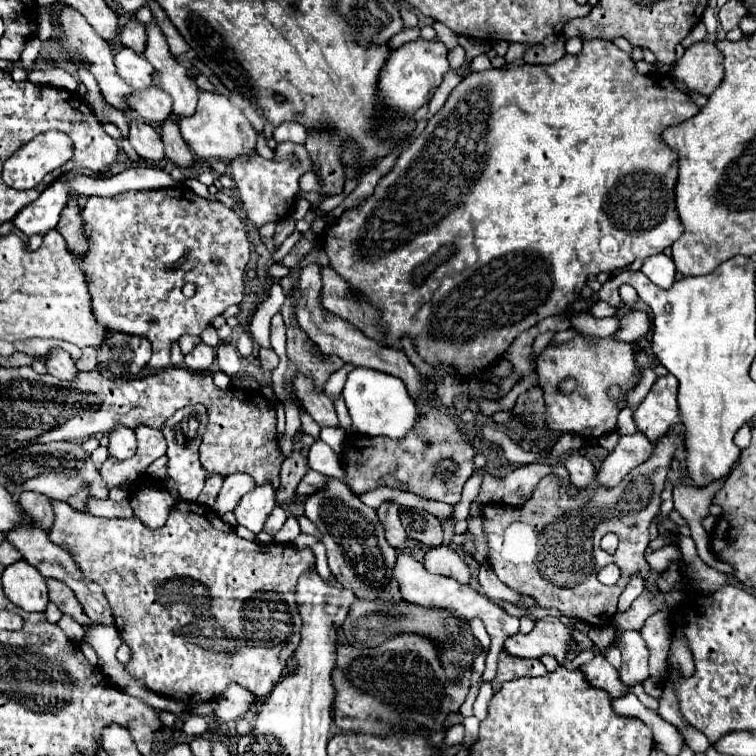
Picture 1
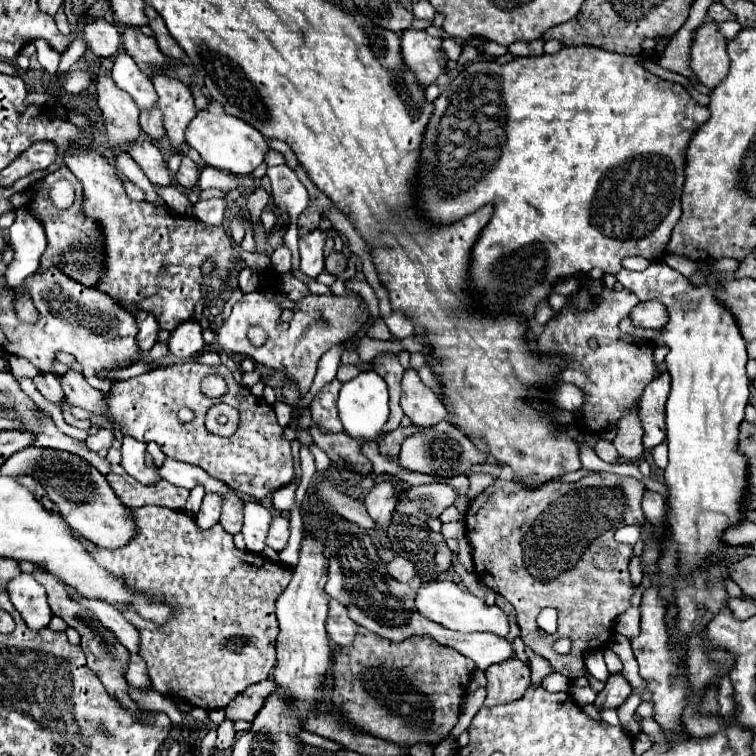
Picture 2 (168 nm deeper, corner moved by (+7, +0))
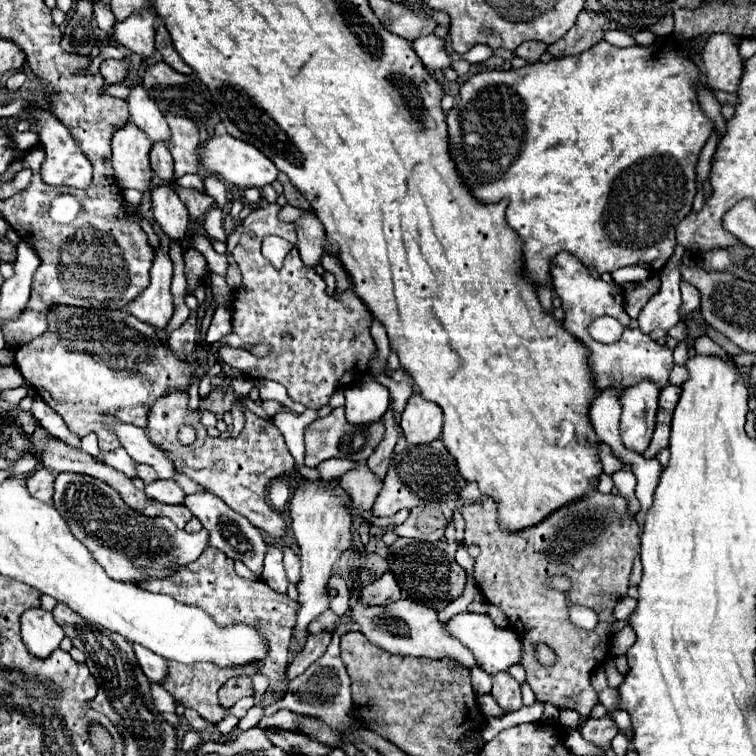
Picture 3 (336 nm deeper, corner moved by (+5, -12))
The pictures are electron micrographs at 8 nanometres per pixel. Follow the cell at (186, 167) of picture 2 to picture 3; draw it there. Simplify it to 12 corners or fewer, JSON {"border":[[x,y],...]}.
{"border":[[177,188],[181,202],[191,218],[203,214],[215,202],[193,188]]}

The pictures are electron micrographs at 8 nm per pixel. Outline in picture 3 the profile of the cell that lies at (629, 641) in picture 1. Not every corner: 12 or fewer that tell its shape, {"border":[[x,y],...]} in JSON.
{"border":[[611,716],[589,718],[581,736],[603,750],[619,732]]}

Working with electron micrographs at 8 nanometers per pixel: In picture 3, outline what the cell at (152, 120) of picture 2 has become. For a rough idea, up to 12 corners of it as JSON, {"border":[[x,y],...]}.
{"border":[[155,142],[149,158],[155,176],[173,180],[167,144]]}

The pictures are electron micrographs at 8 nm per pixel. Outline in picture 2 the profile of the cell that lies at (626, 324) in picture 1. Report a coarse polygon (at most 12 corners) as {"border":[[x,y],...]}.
{"border":[[659,300],[639,302],[631,320],[639,328],[667,324],[667,308]]}

